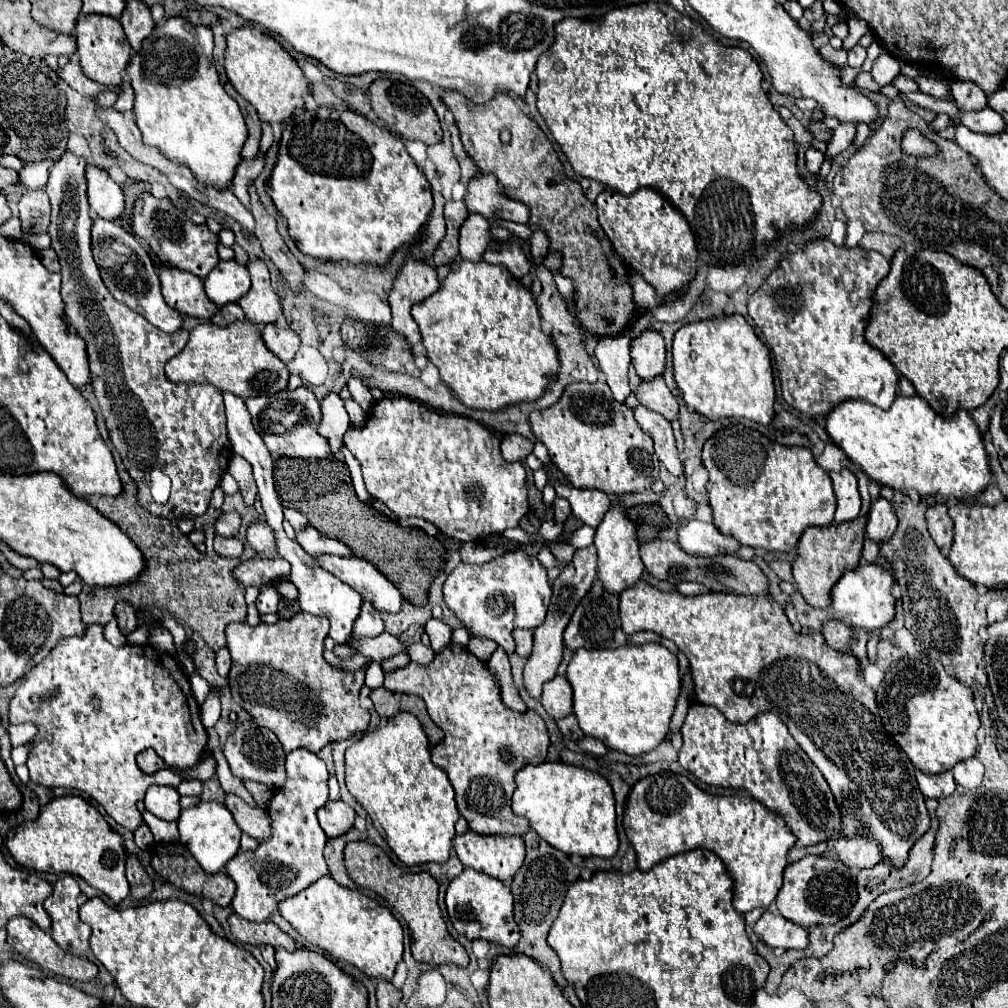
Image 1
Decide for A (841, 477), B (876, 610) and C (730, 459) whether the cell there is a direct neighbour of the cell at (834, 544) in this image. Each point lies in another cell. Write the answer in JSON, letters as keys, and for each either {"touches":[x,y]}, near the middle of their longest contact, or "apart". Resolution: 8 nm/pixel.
{"A":{"touches":[846,521]},"B":{"touches":[838,581]},"C":{"touches":[807,528]}}

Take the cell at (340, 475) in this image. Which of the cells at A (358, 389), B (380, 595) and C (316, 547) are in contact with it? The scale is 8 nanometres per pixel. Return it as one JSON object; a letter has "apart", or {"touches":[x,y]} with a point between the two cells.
{"A":"apart","B":{"touches":[381,573]},"C":{"touches":[332,538]}}

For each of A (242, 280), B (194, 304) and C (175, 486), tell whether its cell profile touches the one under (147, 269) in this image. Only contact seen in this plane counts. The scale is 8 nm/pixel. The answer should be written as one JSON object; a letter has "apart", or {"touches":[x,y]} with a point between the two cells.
{"A":"apart","B":{"touches":[163,296]},"C":{"touches":[114,296]}}

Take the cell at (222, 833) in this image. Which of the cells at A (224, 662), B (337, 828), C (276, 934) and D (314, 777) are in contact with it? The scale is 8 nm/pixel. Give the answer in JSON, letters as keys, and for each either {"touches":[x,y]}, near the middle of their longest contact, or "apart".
{"A":"apart","B":"apart","C":"apart","D":{"touches":[229,860]}}

